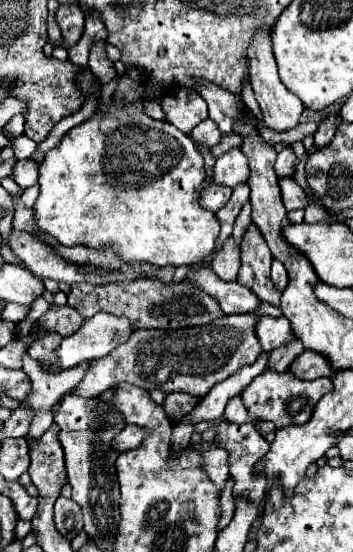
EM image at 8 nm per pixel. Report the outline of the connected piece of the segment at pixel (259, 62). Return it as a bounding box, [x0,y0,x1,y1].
[248,29,304,131]

